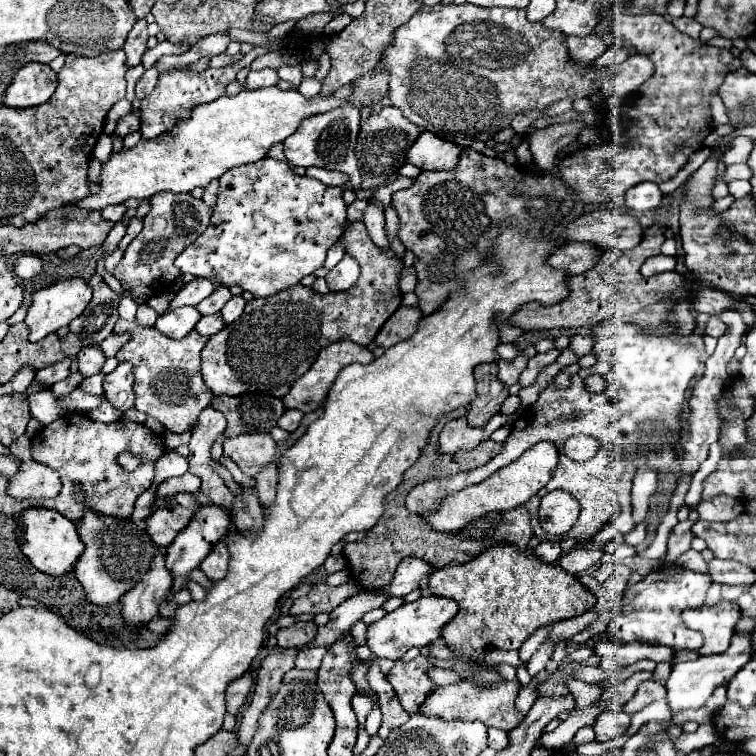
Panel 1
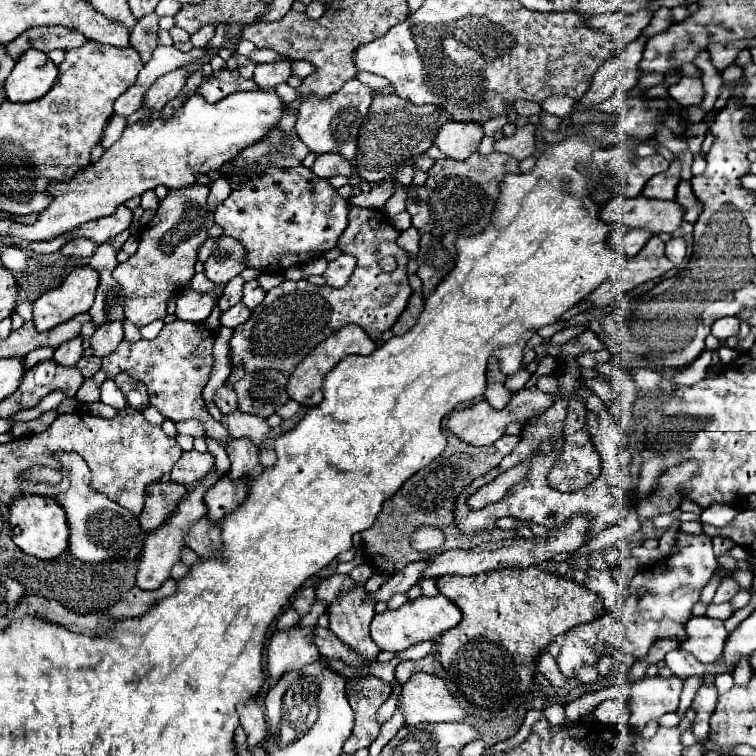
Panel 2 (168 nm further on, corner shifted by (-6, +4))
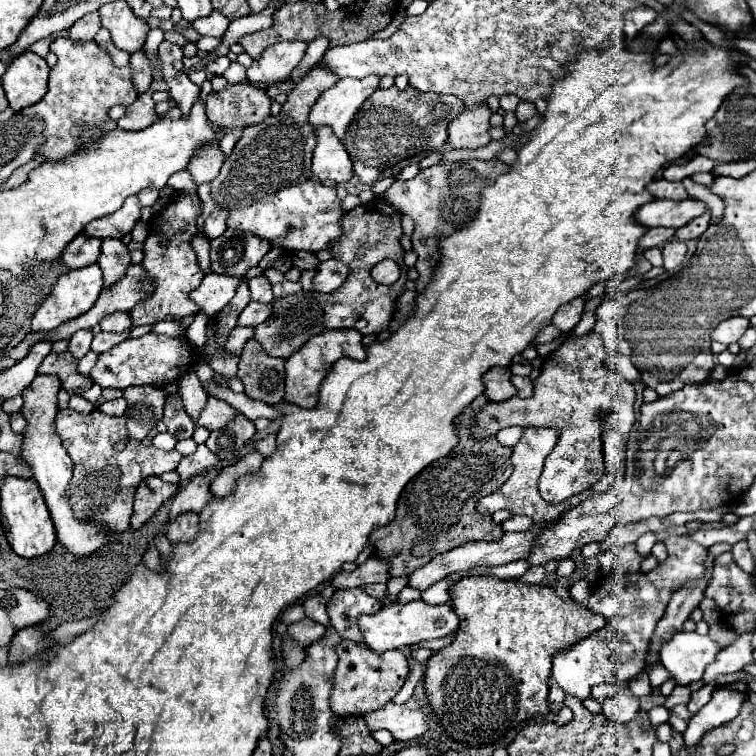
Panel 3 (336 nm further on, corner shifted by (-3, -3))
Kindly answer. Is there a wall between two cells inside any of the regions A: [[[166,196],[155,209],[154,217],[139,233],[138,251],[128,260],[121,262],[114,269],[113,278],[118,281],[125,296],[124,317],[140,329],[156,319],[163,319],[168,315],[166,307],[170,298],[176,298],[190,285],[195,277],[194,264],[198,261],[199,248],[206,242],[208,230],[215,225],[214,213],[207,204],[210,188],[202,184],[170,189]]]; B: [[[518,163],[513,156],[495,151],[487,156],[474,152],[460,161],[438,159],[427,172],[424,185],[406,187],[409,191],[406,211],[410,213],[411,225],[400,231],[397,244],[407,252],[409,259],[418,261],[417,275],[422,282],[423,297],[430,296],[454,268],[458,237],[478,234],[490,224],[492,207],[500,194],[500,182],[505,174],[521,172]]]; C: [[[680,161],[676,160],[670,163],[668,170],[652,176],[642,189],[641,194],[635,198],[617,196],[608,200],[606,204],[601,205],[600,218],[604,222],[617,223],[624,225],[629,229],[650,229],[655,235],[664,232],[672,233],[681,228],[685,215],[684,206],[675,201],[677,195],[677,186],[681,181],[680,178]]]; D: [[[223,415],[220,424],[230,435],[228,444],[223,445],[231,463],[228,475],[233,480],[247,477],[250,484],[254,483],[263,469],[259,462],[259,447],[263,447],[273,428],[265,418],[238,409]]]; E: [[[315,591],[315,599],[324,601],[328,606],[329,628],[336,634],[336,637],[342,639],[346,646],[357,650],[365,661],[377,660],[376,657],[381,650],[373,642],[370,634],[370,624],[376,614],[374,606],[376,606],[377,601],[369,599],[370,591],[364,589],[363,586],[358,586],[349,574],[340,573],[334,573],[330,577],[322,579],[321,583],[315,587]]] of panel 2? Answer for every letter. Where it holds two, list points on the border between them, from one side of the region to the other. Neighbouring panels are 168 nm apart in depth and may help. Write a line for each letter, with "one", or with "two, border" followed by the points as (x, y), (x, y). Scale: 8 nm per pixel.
A: one
B: two, border (410, 225), (417, 230), (419, 235), (417, 258)
C: two, border (641, 194), (658, 198), (674, 201)
D: two, border (230, 437), (246, 436), (258, 447)
E: two, border (358, 586), (342, 591), (327, 605)

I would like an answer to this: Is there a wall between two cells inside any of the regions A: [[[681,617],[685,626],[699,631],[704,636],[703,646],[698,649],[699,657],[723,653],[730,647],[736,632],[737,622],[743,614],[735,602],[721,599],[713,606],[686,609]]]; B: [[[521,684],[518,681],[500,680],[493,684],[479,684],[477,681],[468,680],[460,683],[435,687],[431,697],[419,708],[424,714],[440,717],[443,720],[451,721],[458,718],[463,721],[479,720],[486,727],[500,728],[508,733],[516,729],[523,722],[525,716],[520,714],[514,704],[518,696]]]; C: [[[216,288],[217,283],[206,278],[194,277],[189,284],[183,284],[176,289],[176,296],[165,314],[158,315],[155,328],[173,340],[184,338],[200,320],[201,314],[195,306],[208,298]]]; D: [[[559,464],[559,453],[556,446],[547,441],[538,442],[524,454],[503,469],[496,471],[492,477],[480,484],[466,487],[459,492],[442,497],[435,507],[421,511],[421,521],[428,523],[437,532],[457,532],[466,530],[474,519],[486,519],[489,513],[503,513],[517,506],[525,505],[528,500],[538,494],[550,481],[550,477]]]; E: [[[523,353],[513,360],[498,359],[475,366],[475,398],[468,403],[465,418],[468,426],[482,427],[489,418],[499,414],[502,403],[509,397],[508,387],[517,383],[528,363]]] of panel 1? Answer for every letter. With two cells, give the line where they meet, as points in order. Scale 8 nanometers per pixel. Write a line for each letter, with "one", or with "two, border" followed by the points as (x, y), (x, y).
A: one
B: one
C: two, border (194, 306), (183, 305), (166, 311)
D: one
E: two, border (497, 361), (497, 377), (505, 385), (509, 386)

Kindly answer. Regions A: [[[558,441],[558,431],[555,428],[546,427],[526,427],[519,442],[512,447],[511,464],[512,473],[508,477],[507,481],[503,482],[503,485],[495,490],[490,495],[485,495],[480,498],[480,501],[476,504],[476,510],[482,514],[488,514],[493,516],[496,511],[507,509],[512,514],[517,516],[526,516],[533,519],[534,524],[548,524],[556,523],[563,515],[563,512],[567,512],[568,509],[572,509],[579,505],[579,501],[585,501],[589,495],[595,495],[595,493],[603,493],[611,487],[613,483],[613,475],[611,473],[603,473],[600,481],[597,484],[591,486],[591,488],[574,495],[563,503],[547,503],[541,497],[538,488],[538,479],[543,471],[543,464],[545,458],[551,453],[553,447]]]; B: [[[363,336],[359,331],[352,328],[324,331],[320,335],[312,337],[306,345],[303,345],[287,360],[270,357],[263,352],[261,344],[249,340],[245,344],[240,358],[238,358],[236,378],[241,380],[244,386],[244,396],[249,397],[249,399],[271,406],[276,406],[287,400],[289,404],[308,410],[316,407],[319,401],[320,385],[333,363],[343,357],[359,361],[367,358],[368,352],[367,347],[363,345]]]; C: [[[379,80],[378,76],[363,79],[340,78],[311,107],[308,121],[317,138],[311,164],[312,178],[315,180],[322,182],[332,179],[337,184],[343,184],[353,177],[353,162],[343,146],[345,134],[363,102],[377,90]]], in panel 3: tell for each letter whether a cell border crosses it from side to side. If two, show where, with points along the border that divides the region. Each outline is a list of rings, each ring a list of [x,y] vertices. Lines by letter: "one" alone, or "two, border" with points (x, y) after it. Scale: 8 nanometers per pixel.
A: one
B: two, border (285, 360), (284, 380), (284, 399)
C: two, border (315, 133), (323, 126), (327, 126), (342, 142)

